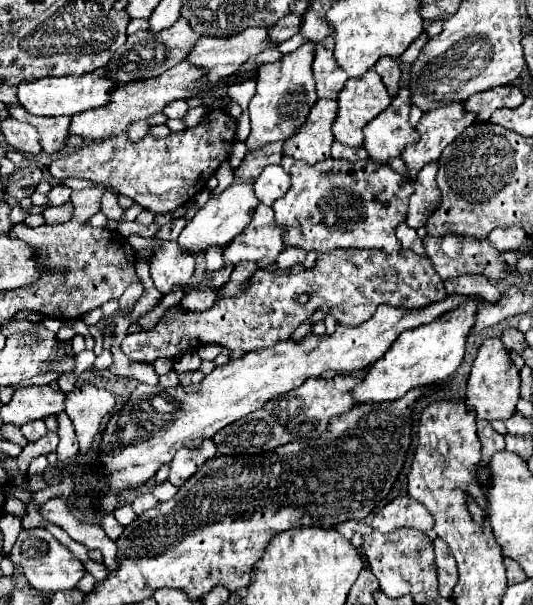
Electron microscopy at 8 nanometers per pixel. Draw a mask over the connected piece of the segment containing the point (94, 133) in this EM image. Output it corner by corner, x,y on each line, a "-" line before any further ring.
183,61
183,63
177,63
175,67
171,67
169,71
161,73
159,77
149,77
145,81
131,81
127,85
119,85
117,89
113,89
113,97
109,97
109,105
105,105
105,109
89,109
85,113
73,115
71,125
69,125
69,133
79,135
85,141
101,141
111,135
121,135
121,133
125,133
125,129
131,121
147,119
153,113
161,113
163,105
167,105
169,101
189,99
193,95
203,95
211,87
219,87
225,83
225,81
197,83
203,77
205,77
203,69
197,69
197,67

